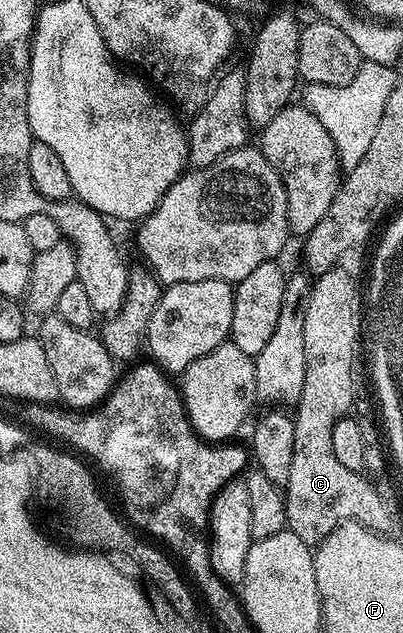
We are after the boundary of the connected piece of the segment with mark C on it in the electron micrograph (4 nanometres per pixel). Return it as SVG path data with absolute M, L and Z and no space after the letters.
M333 269L319 276L313 282L312 295L308 299L308 308L304 314L304 348L306 349L306 381L302 385L300 400L294 405L294 461L290 461L290 477L286 484L286 521L287 530L293 531L302 541L309 545L319 544L334 528L341 523L361 523L375 532L385 527L386 514L380 499L376 498L377 484L371 483L358 471L346 469L346 465L338 465L338 457L334 457L334 449L330 445L330 433L334 433L334 425L345 418L352 407L352 394L356 387L352 384L352 365L354 357L351 352L354 315L352 287L349 272Z

